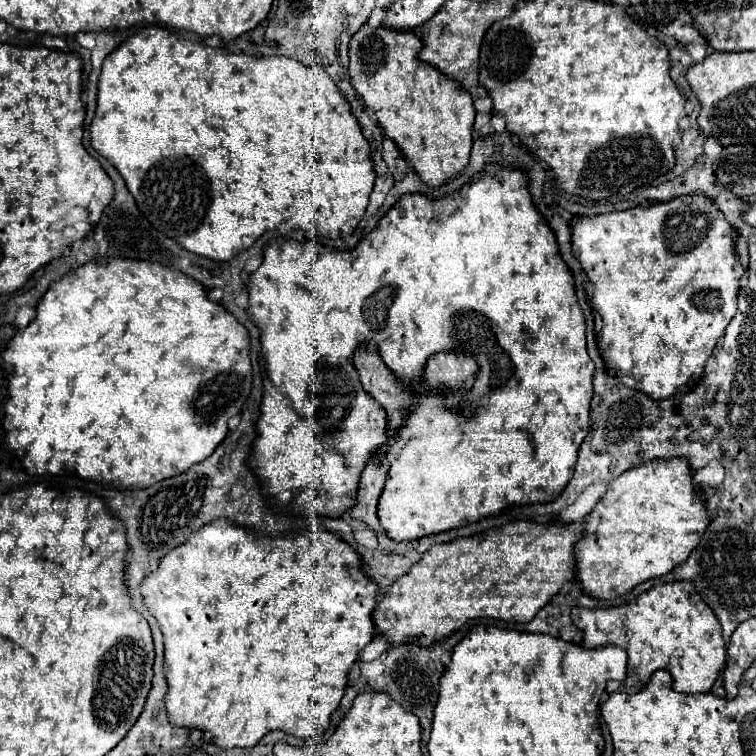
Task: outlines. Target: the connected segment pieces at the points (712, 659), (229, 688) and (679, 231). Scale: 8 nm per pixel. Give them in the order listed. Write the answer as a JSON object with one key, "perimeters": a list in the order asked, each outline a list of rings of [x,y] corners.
{"perimeters":[[[[689,580],[653,586],[623,606],[595,610],[573,606],[571,618],[573,624],[585,632],[583,646],[597,648],[615,644],[627,650],[627,676],[637,682],[633,690],[641,690],[655,670],[667,670],[673,676],[673,688],[677,692],[709,692],[721,666],[725,666],[721,622]]],[[[219,518],[195,530],[195,534],[191,534],[189,540],[183,542],[179,548],[167,552],[161,558],[159,568],[141,582],[141,594],[145,598],[147,608],[157,618],[161,632],[165,636],[165,676],[169,684],[167,714],[171,716],[171,722],[187,728],[201,728],[211,734],[211,740],[217,746],[235,748],[235,746],[255,746],[269,730],[275,728],[291,732],[301,738],[319,736],[329,728],[329,718],[343,698],[347,674],[353,668],[355,660],[359,658],[359,652],[371,642],[375,634],[373,610],[377,606],[379,584],[365,574],[361,554],[335,532],[311,530],[311,532],[289,532],[285,536],[269,538],[261,530],[253,530],[247,526],[233,524],[227,518]]],[[[697,192],[623,212],[585,216],[573,226],[573,252],[593,284],[593,306],[603,320],[601,356],[607,370],[625,386],[659,400],[697,384],[717,340],[737,312],[739,280],[747,272],[735,250],[737,236],[715,202]]]]}

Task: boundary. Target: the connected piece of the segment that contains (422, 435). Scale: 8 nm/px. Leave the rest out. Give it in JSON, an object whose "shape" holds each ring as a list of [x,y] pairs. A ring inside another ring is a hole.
{"shape":[[[511,166],[511,168],[483,168],[483,172],[475,174],[469,184],[463,184],[461,190],[453,192],[453,200],[449,200],[449,196],[443,196],[443,198],[437,198],[437,200],[431,200],[429,196],[425,194],[405,194],[401,196],[389,210],[387,214],[379,220],[377,228],[373,232],[369,232],[353,250],[349,252],[339,252],[331,246],[323,246],[323,244],[317,244],[317,242],[299,242],[299,240],[293,240],[293,238],[283,238],[281,242],[279,240],[271,240],[265,248],[263,248],[263,262],[261,266],[249,276],[249,282],[247,282],[247,292],[249,292],[249,316],[253,318],[253,322],[261,328],[261,352],[265,354],[265,390],[263,390],[263,402],[261,402],[261,416],[257,420],[257,438],[255,438],[255,444],[253,444],[253,454],[251,454],[251,468],[255,468],[255,474],[259,476],[259,484],[263,484],[263,492],[267,492],[267,496],[273,498],[271,504],[287,504],[292,506],[296,513],[301,512],[317,512],[317,514],[323,514],[323,516],[343,516],[349,508],[355,506],[355,496],[357,496],[357,484],[359,484],[359,476],[365,468],[365,462],[369,460],[369,456],[375,452],[375,448],[379,448],[383,442],[385,442],[385,430],[387,430],[387,414],[385,414],[385,408],[381,404],[375,404],[375,400],[369,400],[369,394],[363,390],[361,382],[359,382],[359,376],[355,372],[355,366],[353,366],[353,352],[359,344],[373,344],[377,346],[379,354],[383,356],[383,362],[389,364],[389,368],[399,376],[399,380],[407,382],[407,386],[411,390],[415,390],[419,394],[419,398],[411,405],[411,412],[409,412],[409,418],[403,422],[403,426],[399,428],[399,438],[397,442],[389,448],[387,452],[387,460],[391,464],[389,468],[389,474],[387,474],[387,482],[385,482],[385,488],[381,492],[381,498],[379,498],[379,510],[377,510],[377,516],[381,520],[381,526],[387,530],[387,536],[393,538],[393,540],[415,540],[415,538],[423,538],[423,536],[429,536],[429,534],[437,534],[437,532],[445,532],[445,530],[451,530],[451,528],[459,528],[459,526],[467,526],[467,524],[473,524],[477,522],[479,518],[483,516],[491,516],[491,514],[499,514],[503,508],[511,506],[511,504],[535,504],[535,502],[549,502],[549,500],[555,500],[563,488],[567,486],[567,482],[571,480],[573,476],[573,468],[575,468],[575,462],[577,462],[577,450],[579,450],[579,444],[583,442],[583,438],[587,436],[587,430],[589,430],[589,402],[593,398],[593,374],[595,374],[595,364],[593,360],[589,358],[587,354],[587,344],[585,344],[585,316],[583,316],[583,310],[579,308],[579,302],[577,302],[577,294],[575,294],[575,280],[573,280],[573,274],[569,270],[569,266],[565,264],[565,260],[561,258],[559,254],[559,244],[557,244],[557,238],[555,238],[555,232],[551,230],[549,222],[541,216],[541,212],[537,210],[537,206],[533,204],[531,200],[531,192],[529,192],[529,176],[523,168],[519,166]],[[445,350],[451,350],[451,352],[463,352],[467,356],[473,356],[475,362],[479,364],[479,376],[471,388],[471,392],[465,394],[463,402],[457,404],[457,406],[438,406],[438,393],[435,390],[427,388],[421,385],[421,372],[423,372],[423,366],[427,362],[429,356],[437,354],[437,352],[445,352]]]}

